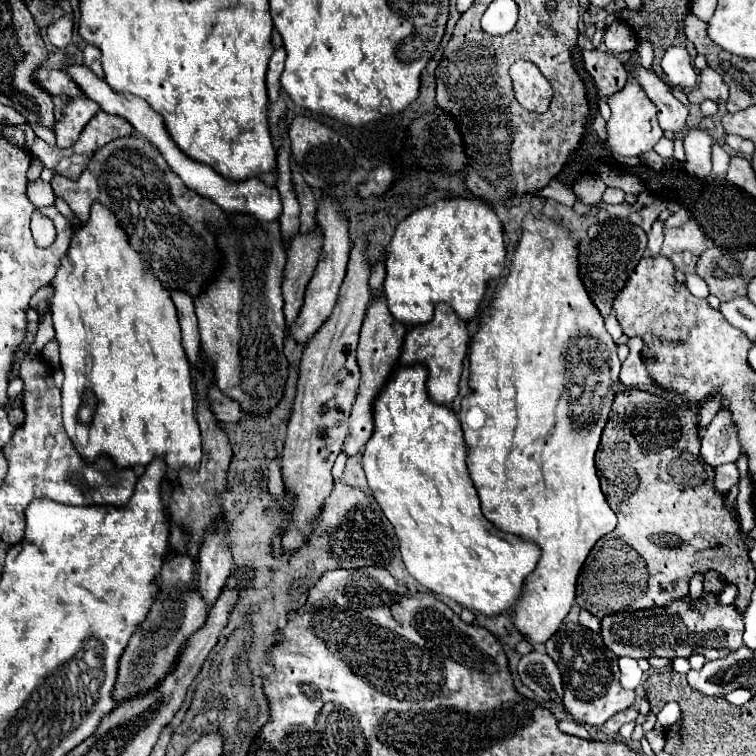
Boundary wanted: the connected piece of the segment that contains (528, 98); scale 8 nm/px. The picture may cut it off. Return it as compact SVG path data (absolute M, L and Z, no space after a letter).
M520 60L512 64L510 78L512 78L514 98L518 100L520 106L524 106L530 112L548 110L552 90L550 90L548 80L540 74L540 70L532 62Z

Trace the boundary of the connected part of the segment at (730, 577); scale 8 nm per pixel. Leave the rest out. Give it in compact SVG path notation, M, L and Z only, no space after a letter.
M636 388L618 392L610 420L602 432L596 466L606 500L618 516L616 536L630 548L636 548L636 556L644 558L644 572L648 572L648 608L668 606L674 600L682 600L688 596L692 574L714 570L722 574L728 584L738 588L734 606L744 614L754 588L754 564L750 562L746 544L748 536L740 530L736 508L726 508L726 494L716 492L714 468L700 460L698 414L692 408L672 404L656 394Z

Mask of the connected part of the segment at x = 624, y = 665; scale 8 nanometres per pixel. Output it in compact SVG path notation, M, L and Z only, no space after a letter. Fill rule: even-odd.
M620 658L618 660L618 666L620 666L620 684L624 684L624 688L628 690L636 690L638 686L642 685L646 678L649 676L653 670L642 671L638 664L638 660L634 658Z

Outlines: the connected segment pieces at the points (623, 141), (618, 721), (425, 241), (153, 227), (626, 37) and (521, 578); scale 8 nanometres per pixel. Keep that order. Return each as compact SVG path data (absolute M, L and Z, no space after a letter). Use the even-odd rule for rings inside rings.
M630 80L620 92L612 94L608 98L608 102L612 106L612 116L606 122L606 130L608 130L606 132L606 144L608 144L608 148L620 156L640 156L640 154L652 150L652 146L662 138L662 128L658 126L656 106L644 94L640 84L636 80Z
M627 709L625 711L618 712L601 726L601 731L608 736L613 737L619 732L621 726L628 722L635 721L637 716L638 711L635 709Z
M462 196L450 200L436 200L432 206L424 206L412 212L396 226L386 258L384 296L388 300L388 310L398 322L406 326L420 326L432 318L434 306L438 302L446 302L460 316L460 320L474 320L486 296L488 282L502 276L504 262L504 230L496 212L486 202L478 198L468 200Z
M128 136L106 144L100 152L96 152L96 156L90 160L88 168L82 172L78 180L54 176L50 184L54 188L54 194L72 208L80 224L88 220L90 206L94 202L104 204L118 218L118 224L126 232L132 248L136 248L142 254L142 258L150 264L152 274L168 290L184 290L196 300L202 294L202 290L216 280L218 272L224 266L224 254L218 246L218 234L228 226L226 212L220 206L212 204L212 200L186 188L180 176L176 176L172 168L166 164L160 150L142 136Z
M614 20L604 32L604 44L610 52L622 54L622 52L632 52L638 42L636 34L628 24L624 24L622 20Z
M412 364L412 366L400 366L396 368L396 372L392 374L392 380L388 380L388 388L384 388L384 392L380 392L380 396L376 398L376 428L374 428L374 434L372 438L368 440L366 444L366 450L364 450L364 472L366 472L366 478L368 478L368 486L376 498L376 502L380 504L380 508L384 510L386 518L390 520L390 524L394 526L396 530L396 536L398 536L398 542L400 542L400 552L402 552L402 560L408 568L408 572L422 584L426 586L428 590L432 590L434 594L438 596L446 596L458 604L462 604L464 608L468 610L476 610L484 616L500 616L504 612L510 612L514 610L514 606L518 604L520 596L522 596L522 590L524 590L524 582L528 578L528 574L534 572L538 560L540 560L540 546L536 542L530 542L530 540L524 540L516 534L510 534L510 532L504 532L500 528L496 528L494 524L490 524L486 520L486 516L482 514L482 508L480 508L480 498L478 498L478 492L474 488L474 482L470 478L470 472L468 472L468 464L466 464L466 458L468 458L468 446L466 446L466 440L464 440L464 432L462 432L462 426L460 426L460 420L456 418L456 414L448 408L448 406L440 406L440 404L434 404L428 396L426 396L426 376L428 372L424 370L424 366L420 364Z

